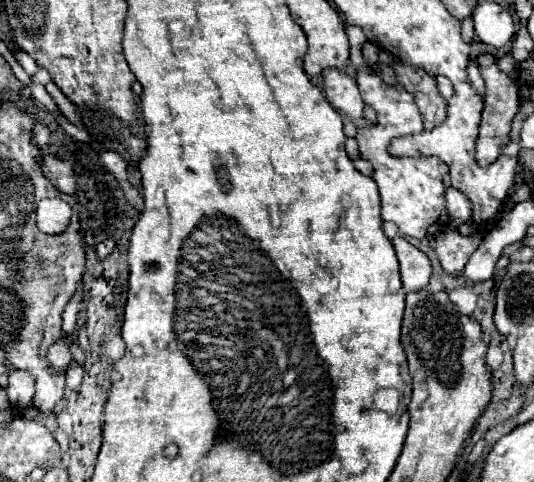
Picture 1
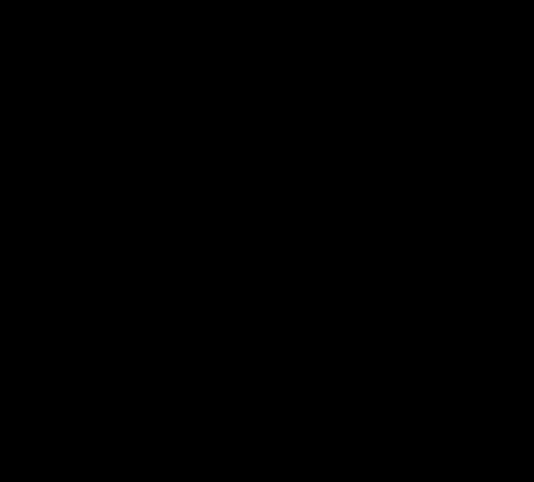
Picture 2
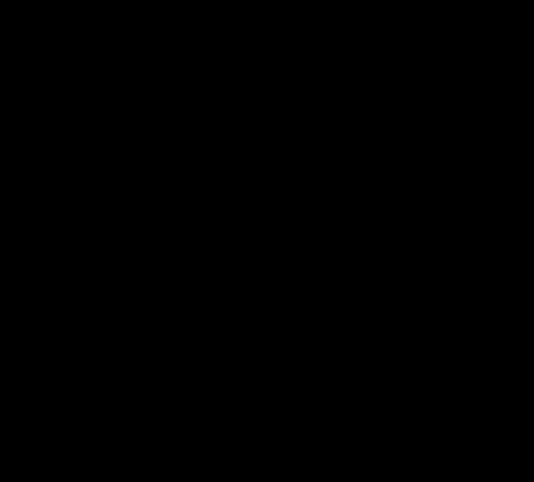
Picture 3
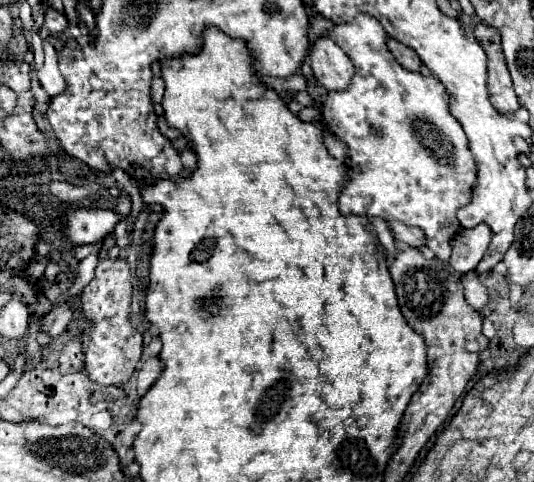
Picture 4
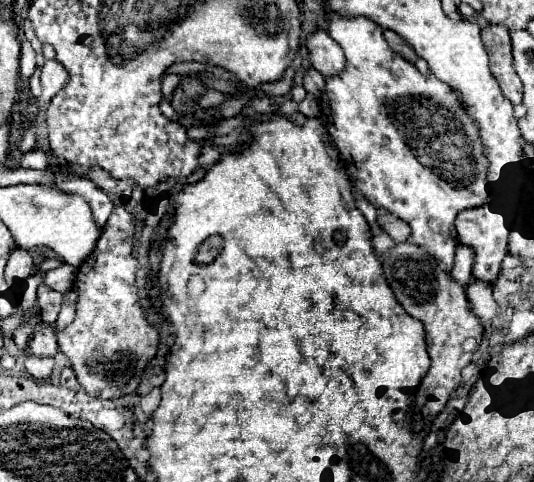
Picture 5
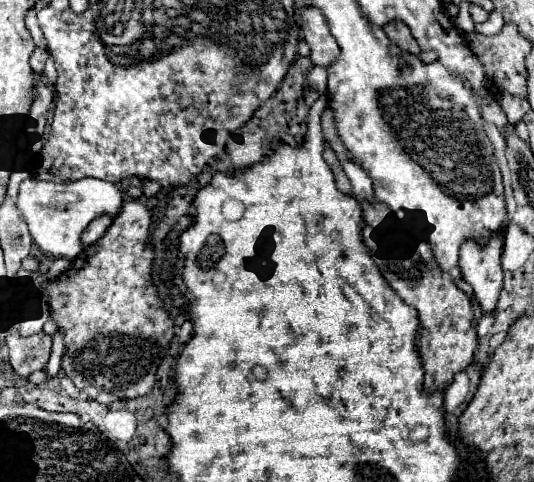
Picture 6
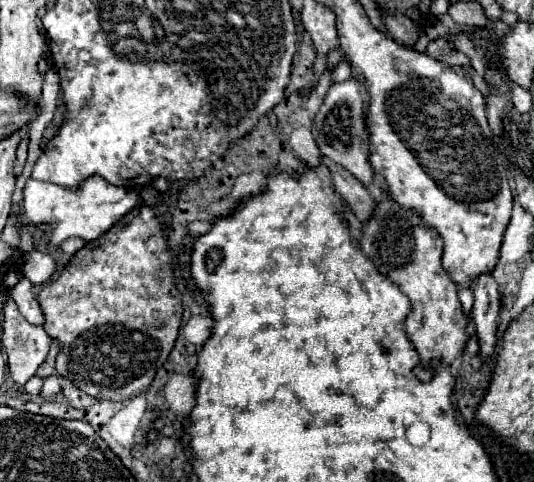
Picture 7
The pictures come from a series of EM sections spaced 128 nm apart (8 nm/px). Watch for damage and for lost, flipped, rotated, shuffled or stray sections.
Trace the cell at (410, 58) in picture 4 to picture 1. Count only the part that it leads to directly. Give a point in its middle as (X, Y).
(433, 108)

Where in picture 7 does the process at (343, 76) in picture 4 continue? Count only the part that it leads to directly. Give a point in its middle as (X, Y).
(319, 21)

